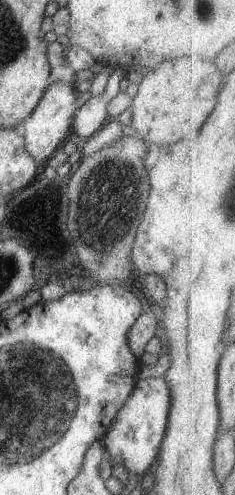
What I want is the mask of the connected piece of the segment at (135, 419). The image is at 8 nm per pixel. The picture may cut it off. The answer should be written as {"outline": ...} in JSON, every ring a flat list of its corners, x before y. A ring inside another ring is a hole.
{"outline":[[165,377,138,379,134,389,121,410,116,414,112,425,103,439,109,451,109,459,120,463,127,471,140,477,152,469,164,439,168,423,171,393]]}

